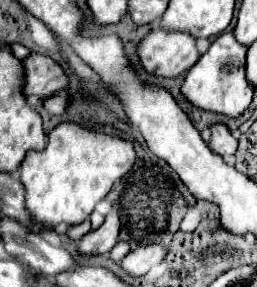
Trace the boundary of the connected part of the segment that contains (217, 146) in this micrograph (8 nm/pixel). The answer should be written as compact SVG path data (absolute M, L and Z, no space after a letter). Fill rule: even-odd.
M218 124L218 126L212 126L212 140L208 146L214 154L220 154L224 160L228 160L232 164L238 140L232 136L232 132L226 126Z

